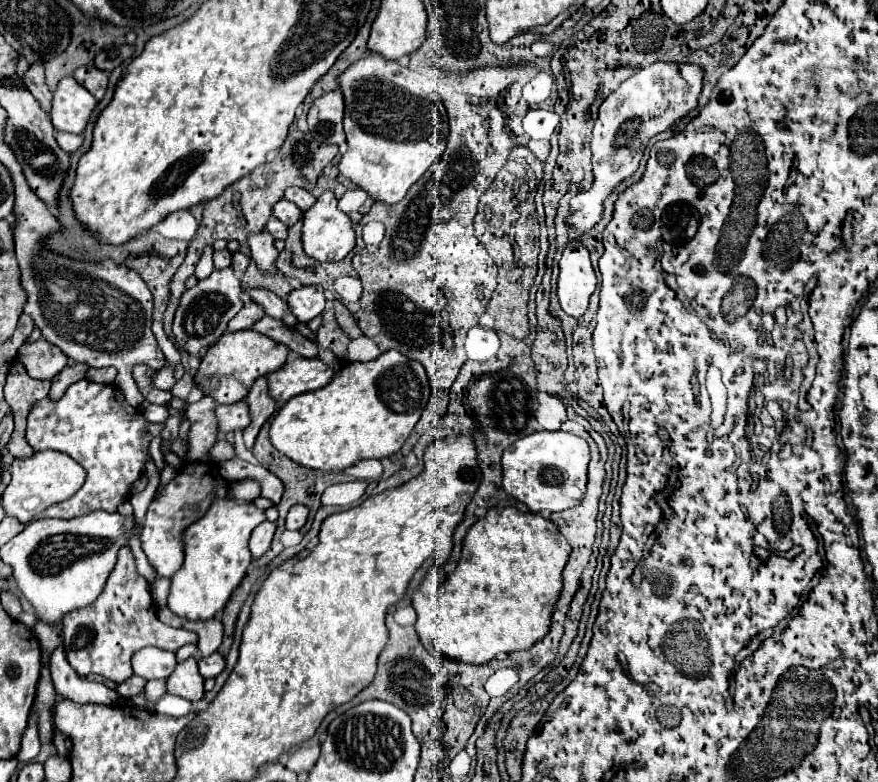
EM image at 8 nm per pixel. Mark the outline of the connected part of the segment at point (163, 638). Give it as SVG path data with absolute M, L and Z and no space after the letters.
M121 547L117 563L109 573L103 593L87 607L75 609L63 617L63 647L69 665L79 677L99 673L115 683L123 683L133 675L131 657L135 651L157 645L159 649L177 651L187 643L197 643L197 635L187 629L175 629L157 619L151 611L153 599L147 581L135 569L135 557L129 547Z

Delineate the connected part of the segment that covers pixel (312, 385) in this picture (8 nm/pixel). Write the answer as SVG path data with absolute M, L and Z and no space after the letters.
M295 357L269 375L271 397L277 401L289 401L299 393L321 389L333 379L333 375L335 371L319 357Z

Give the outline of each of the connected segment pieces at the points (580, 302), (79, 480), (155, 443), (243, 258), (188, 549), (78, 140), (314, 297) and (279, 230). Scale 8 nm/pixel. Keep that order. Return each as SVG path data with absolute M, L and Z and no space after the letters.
M577 237L573 243L569 243L561 255L561 261L559 261L559 279L557 279L557 297L559 297L559 303L563 307L565 313L573 315L573 317L581 317L587 309L587 303L589 303L589 295L593 293L595 289L595 271L591 267L591 259L589 259L589 251L577 243Z
M39 451L27 459L13 459L11 473L13 479L3 491L1 505L7 517L15 517L23 525L35 519L35 515L45 511L49 505L75 495L85 483L85 469L79 463L75 463L69 455L63 455L59 451Z
M161 439L151 441L151 455L153 455L153 463L157 465L157 473L161 473L165 467L165 459L163 459L163 453L159 451L159 443L161 443Z
M237 251L233 253L233 261L231 261L231 269L237 273L237 275L243 275L245 269L249 265L249 255L245 255L243 251Z
M233 497L213 499L207 513L183 531L185 561L171 579L169 609L175 615L191 621L205 621L221 611L245 577L245 571L251 563L247 543L253 529L263 521L265 511L253 503L237 503Z
M55 133L55 139L57 139L59 147L67 153L77 151L83 143L83 135L73 135L73 133Z
M303 285L299 289L293 289L289 293L289 309L299 319L299 323L307 323L313 317L317 317L325 307L325 295L323 287L319 285Z
M275 217L269 219L269 223L267 223L265 229L267 229L275 239L285 239L285 237L287 237L287 227L285 227L279 219L275 219Z

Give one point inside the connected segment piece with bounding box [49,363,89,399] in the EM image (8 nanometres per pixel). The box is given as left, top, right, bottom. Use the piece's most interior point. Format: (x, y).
(69, 375)

